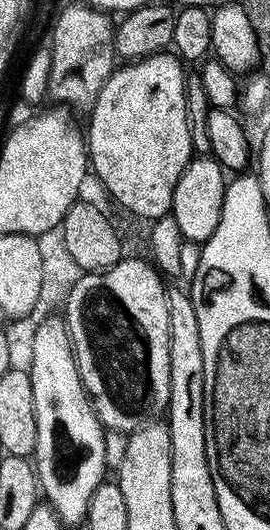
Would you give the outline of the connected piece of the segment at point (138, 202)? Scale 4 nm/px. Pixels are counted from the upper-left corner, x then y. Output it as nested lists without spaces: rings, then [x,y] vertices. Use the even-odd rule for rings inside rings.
[[[173,52],[152,54],[149,58],[139,58],[114,69],[113,75],[103,84],[97,102],[89,118],[87,130],[87,153],[92,173],[97,173],[105,190],[125,210],[130,210],[137,218],[156,220],[168,215],[173,208],[175,184],[195,156],[191,144],[191,128],[187,112],[187,70],[181,58]]]

